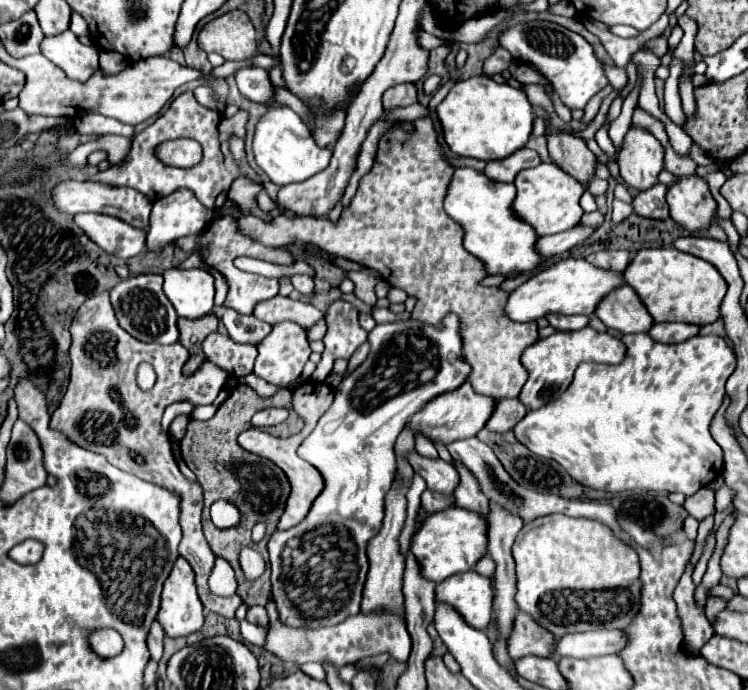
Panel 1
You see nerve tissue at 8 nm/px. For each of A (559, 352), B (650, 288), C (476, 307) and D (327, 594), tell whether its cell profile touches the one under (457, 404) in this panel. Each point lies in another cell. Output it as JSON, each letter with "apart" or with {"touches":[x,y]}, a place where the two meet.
{"A":"apart","B":"apart","C":{"touches":[480,393]},"D":{"touches":[435,397]}}

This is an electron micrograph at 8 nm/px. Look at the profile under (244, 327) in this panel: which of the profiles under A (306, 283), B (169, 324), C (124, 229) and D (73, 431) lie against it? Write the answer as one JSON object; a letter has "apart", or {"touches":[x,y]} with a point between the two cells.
{"A":"apart","B":"apart","C":"apart","D":{"touches":[240,342]}}

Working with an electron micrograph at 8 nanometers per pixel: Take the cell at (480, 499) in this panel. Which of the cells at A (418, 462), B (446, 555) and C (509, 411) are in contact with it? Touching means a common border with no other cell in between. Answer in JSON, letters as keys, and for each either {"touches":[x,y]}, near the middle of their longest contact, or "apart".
{"A":{"touches":[458,478]},"B":{"touches":[471,510]},"C":"apart"}

